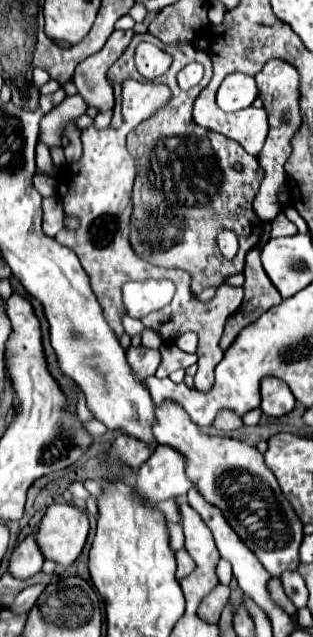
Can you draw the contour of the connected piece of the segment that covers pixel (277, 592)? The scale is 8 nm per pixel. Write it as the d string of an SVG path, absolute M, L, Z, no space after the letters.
M273 578L273 582L269 584L269 592L271 592L273 600L275 600L279 606L283 606L289 614L295 614L295 612L297 612L295 604L285 596L285 592L283 592L283 588L281 588L281 580L279 580L279 578Z

